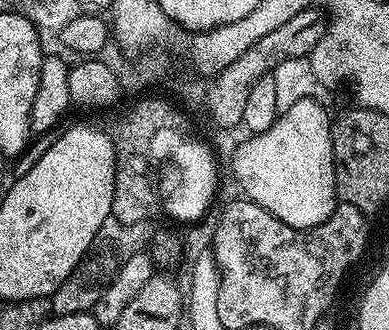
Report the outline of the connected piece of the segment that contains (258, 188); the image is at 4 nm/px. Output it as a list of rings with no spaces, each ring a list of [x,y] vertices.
[[[308,98],[295,102],[289,110],[279,113],[269,130],[248,135],[231,164],[243,191],[240,193],[294,228],[317,227],[329,219],[337,203],[331,141],[333,120],[317,101]]]

